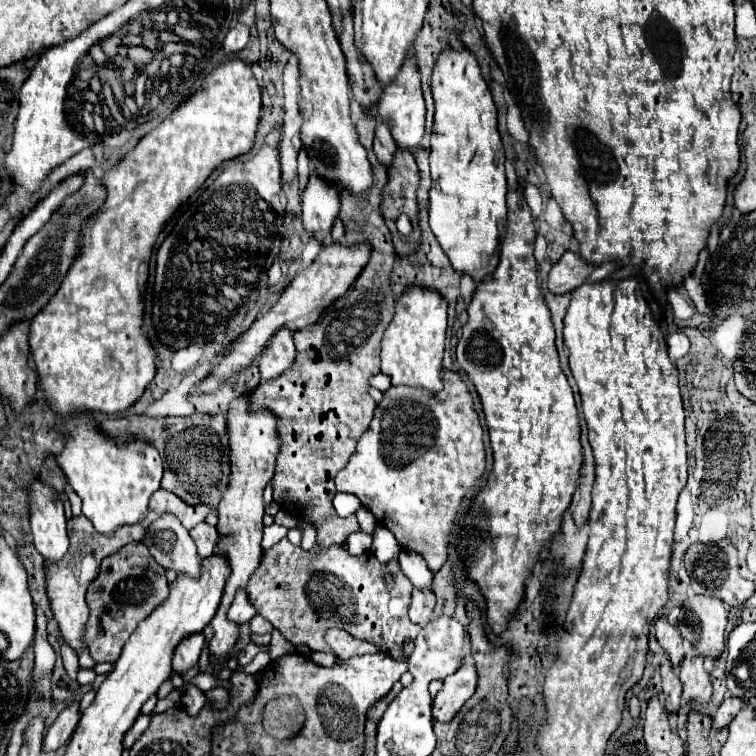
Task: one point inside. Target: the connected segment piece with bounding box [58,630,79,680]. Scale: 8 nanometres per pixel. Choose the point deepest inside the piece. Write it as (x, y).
(70, 660)

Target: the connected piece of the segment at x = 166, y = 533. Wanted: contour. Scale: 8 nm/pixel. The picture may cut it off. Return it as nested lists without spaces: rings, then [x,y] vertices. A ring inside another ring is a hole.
[[[164,513],[160,519],[156,519],[146,529],[142,543],[162,567],[170,567],[174,571],[184,571],[186,575],[198,577],[200,557],[196,545],[190,539],[188,529],[184,529],[172,513]]]

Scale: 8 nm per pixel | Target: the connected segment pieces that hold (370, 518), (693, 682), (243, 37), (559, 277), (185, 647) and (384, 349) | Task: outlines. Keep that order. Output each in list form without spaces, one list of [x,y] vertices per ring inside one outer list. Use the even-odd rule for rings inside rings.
[[[360,509],[360,511],[356,511],[356,517],[358,517],[358,523],[360,523],[360,529],[364,531],[364,533],[372,533],[374,531],[374,527],[376,527],[376,519],[374,519],[374,515],[368,511],[368,509]]]
[[[694,649],[686,651],[686,657],[680,665],[680,681],[684,687],[684,701],[700,701],[708,703],[712,697],[712,683],[708,673],[702,667],[702,657],[694,653]]]
[[[238,23],[238,25],[226,35],[226,39],[222,41],[222,51],[224,51],[226,55],[230,55],[230,53],[236,53],[236,51],[244,49],[246,43],[248,43],[248,37],[250,37],[250,29],[248,29],[244,23]]]
[[[564,253],[562,259],[560,259],[560,263],[556,263],[552,267],[550,277],[548,277],[548,289],[552,293],[556,293],[556,295],[572,293],[592,273],[592,269],[594,269],[592,265],[588,265],[586,261],[582,261],[584,263],[584,269],[582,269],[572,259],[580,259],[580,255],[576,255],[576,253]]]
[[[194,633],[192,637],[184,637],[174,649],[174,657],[172,657],[174,671],[184,675],[188,669],[192,669],[198,663],[202,647],[204,647],[204,635],[202,633]]]
[[[420,285],[408,287],[394,305],[394,317],[382,335],[380,359],[382,373],[392,379],[394,385],[424,387],[432,393],[442,389],[442,355],[446,339],[446,299],[436,289]]]

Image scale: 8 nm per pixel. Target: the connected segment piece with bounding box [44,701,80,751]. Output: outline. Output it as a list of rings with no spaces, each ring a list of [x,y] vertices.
[[[74,701],[68,707],[64,707],[64,711],[60,711],[56,721],[46,731],[44,749],[52,751],[52,749],[66,745],[76,729],[76,725],[78,725],[78,721],[80,721],[80,701]]]

